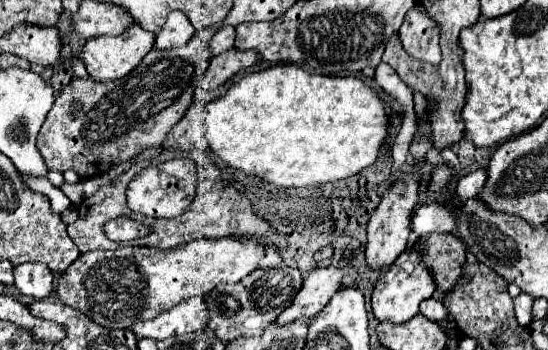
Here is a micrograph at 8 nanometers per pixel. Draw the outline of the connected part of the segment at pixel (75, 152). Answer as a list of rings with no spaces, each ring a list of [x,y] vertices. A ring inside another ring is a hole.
[[[214,25],[214,29],[202,29],[196,31],[194,37],[178,49],[152,49],[142,63],[128,73],[122,79],[116,81],[106,81],[106,83],[96,83],[92,79],[76,79],[70,85],[64,87],[64,91],[56,97],[50,113],[46,115],[46,121],[38,133],[38,151],[42,153],[46,165],[56,171],[66,171],[72,169],[78,175],[88,175],[94,177],[98,173],[108,171],[112,165],[128,161],[136,157],[146,145],[162,145],[168,131],[182,119],[186,107],[192,103],[194,91],[198,89],[200,77],[210,65],[212,53],[210,53],[210,37],[220,29],[220,25]],[[74,101],[82,103],[82,111],[74,117],[70,113]]]

